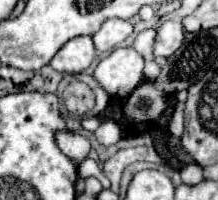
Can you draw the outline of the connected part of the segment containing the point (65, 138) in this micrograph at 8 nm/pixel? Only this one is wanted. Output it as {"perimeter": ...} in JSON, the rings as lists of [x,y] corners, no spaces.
{"perimeter":[[[60,132],[56,134],[56,140],[58,140],[58,146],[64,154],[72,156],[76,160],[76,164],[80,164],[88,152],[90,152],[90,142],[80,136],[80,134],[70,134],[70,132]]]}

